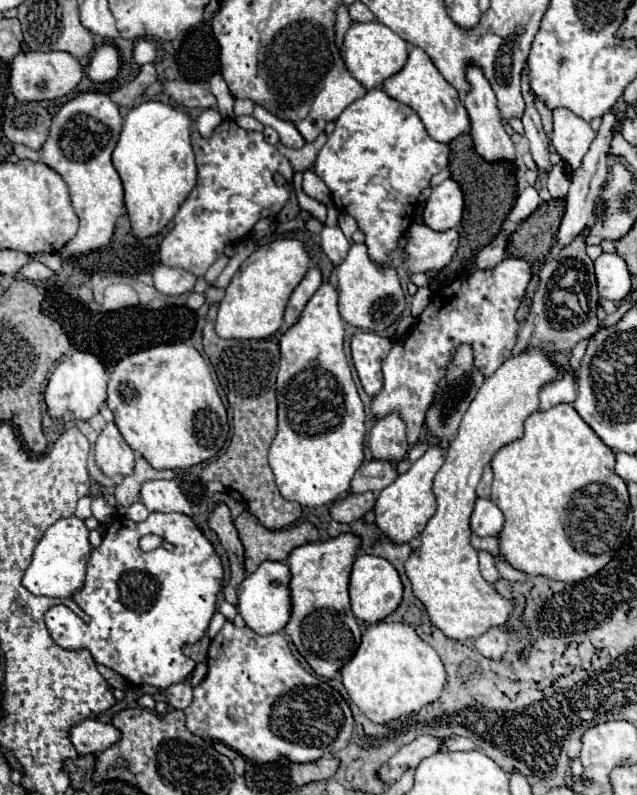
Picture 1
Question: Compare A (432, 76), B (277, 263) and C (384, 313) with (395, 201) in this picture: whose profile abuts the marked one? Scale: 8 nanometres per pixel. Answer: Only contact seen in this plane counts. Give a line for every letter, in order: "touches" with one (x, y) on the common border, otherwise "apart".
A: touches (416, 114)
B: apart
C: touches (373, 260)

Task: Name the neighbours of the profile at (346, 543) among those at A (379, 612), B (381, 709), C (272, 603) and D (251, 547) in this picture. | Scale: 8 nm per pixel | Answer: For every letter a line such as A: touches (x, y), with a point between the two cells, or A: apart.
A: touches (349, 594)
B: touches (353, 654)
C: touches (290, 594)
D: touches (291, 552)

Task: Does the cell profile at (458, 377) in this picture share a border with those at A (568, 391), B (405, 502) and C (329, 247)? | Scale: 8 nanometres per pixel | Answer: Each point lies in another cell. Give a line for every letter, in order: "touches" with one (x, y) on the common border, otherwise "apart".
A: apart
B: touches (438, 443)
C: apart

